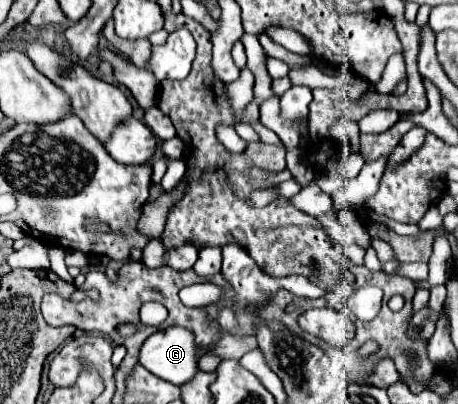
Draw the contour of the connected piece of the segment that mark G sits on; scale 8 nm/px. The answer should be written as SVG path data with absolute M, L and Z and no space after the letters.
M168 327L150 335L140 349L140 365L180 387L198 373L194 335L186 327Z

